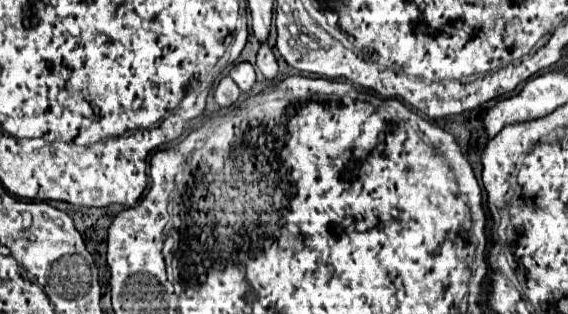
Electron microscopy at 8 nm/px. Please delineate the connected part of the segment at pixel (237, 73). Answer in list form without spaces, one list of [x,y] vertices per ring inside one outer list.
[[[246,61],[232,65],[230,77],[236,81],[236,85],[240,87],[240,91],[248,91],[248,89],[254,85],[254,81],[256,81],[254,67],[252,67],[250,63],[246,63]]]

